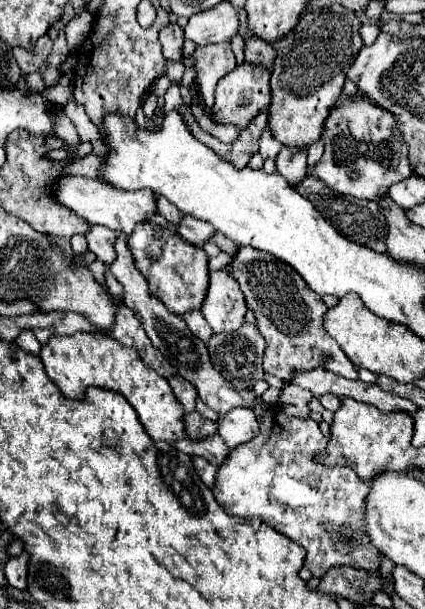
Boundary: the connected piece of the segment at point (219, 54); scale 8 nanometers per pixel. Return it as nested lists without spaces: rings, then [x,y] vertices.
[[[230,43],[196,47],[194,59],[196,59],[196,87],[200,89],[200,95],[206,101],[208,115],[212,115],[210,109],[214,105],[216,83],[236,67],[236,59]]]

